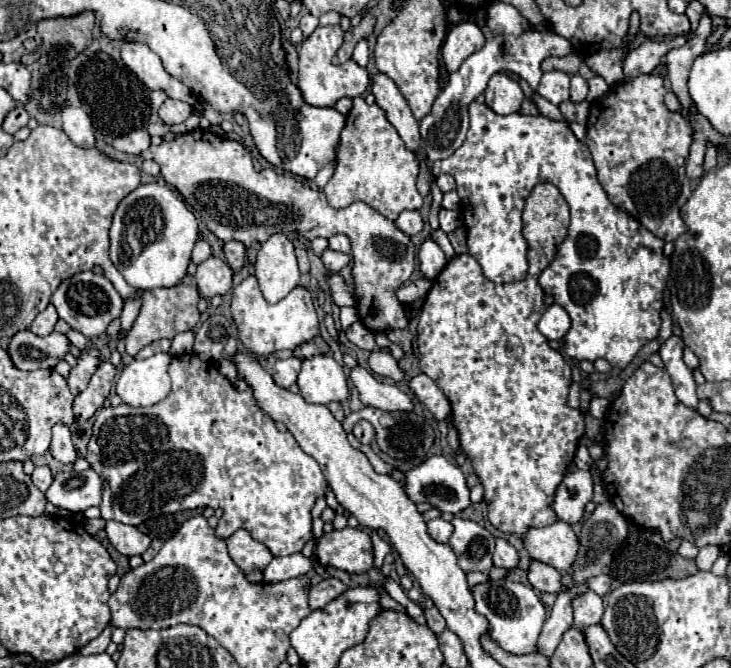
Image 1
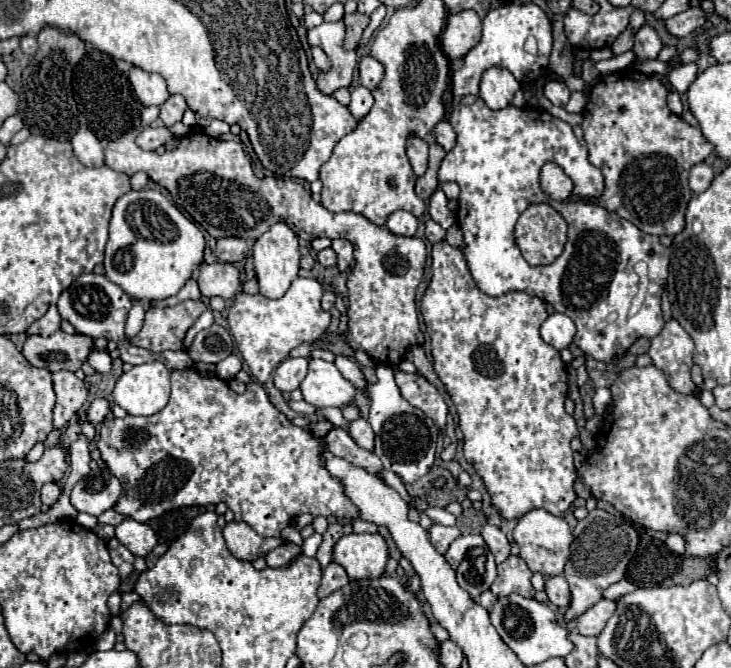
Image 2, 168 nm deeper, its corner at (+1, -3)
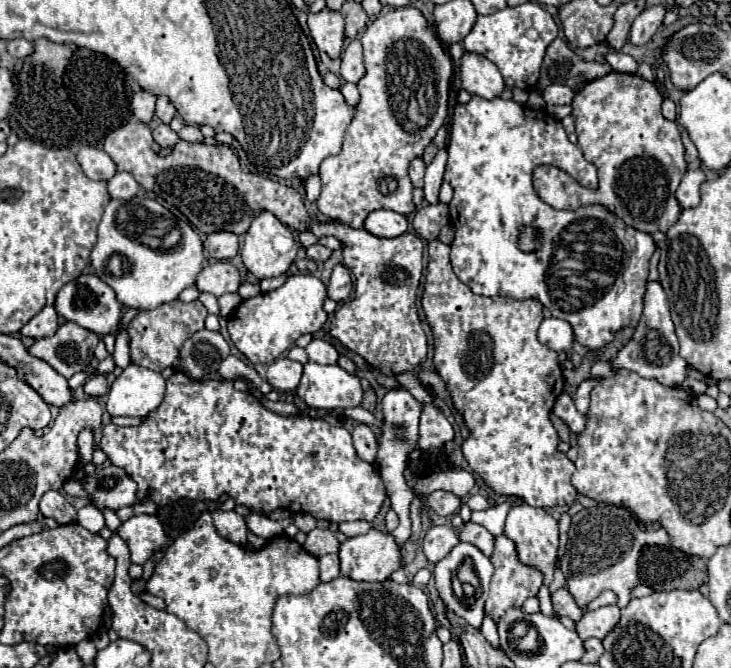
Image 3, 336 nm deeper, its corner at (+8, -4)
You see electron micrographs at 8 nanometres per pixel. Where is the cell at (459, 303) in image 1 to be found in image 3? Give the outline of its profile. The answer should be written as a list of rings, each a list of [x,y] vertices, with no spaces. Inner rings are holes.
[[[439,239],[435,241],[429,241],[429,265],[427,265],[427,277],[425,277],[425,291],[423,291],[423,299],[421,299],[421,305],[425,309],[425,315],[427,315],[427,321],[433,329],[433,337],[435,337],[435,357],[433,357],[433,363],[437,367],[437,373],[441,375],[441,379],[447,383],[447,389],[451,391],[451,397],[453,397],[453,403],[457,407],[457,411],[463,415],[465,419],[465,425],[467,429],[471,431],[471,437],[465,439],[463,443],[463,455],[467,459],[467,463],[471,465],[471,469],[475,473],[479,473],[485,483],[497,493],[497,495],[515,495],[515,497],[523,497],[525,503],[533,505],[533,507],[555,507],[555,505],[571,505],[577,497],[577,491],[575,487],[571,485],[571,475],[575,473],[575,463],[571,459],[565,457],[565,453],[557,451],[557,445],[559,445],[559,437],[557,437],[557,431],[555,427],[551,425],[549,421],[549,413],[553,409],[553,403],[557,401],[557,397],[563,393],[563,385],[565,385],[565,379],[563,379],[563,373],[561,373],[561,365],[559,365],[559,359],[557,359],[557,353],[547,349],[545,345],[541,345],[537,341],[537,329],[543,321],[543,305],[535,299],[511,299],[511,297],[483,297],[483,295],[475,295],[471,293],[471,289],[461,283],[457,279],[457,275],[453,273],[451,269],[451,263],[449,263],[449,245],[441,243]]]

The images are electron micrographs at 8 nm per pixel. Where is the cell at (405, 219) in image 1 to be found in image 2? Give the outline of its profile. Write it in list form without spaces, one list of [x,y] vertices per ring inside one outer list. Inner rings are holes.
[[[398,210],[398,212],[390,214],[386,228],[398,236],[414,236],[416,228],[418,228],[418,220],[414,214],[410,214],[406,210]]]

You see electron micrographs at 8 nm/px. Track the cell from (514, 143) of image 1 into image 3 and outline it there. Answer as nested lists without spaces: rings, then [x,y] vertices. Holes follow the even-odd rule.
[[[473,95],[467,105],[457,105],[455,111],[453,111],[451,137],[449,137],[447,151],[449,151],[449,159],[447,159],[447,169],[445,169],[445,181],[453,187],[453,199],[449,203],[449,217],[451,217],[451,223],[455,227],[455,241],[451,243],[451,265],[453,265],[455,275],[473,293],[487,295],[487,297],[505,295],[505,297],[513,297],[513,299],[537,299],[537,301],[541,301],[553,313],[553,317],[559,317],[559,319],[571,323],[575,339],[581,345],[587,345],[589,349],[605,347],[607,343],[613,341],[613,337],[615,337],[615,333],[619,329],[623,329],[623,327],[635,327],[639,323],[639,317],[643,313],[643,295],[645,295],[645,283],[647,283],[647,273],[649,273],[649,259],[651,259],[651,255],[655,251],[655,241],[651,239],[651,235],[625,225],[619,217],[615,217],[615,213],[611,213],[609,209],[605,209],[603,205],[597,205],[597,203],[595,205],[587,205],[587,207],[579,207],[575,211],[557,211],[551,205],[547,205],[537,195],[537,191],[533,189],[533,169],[539,167],[539,165],[559,167],[559,169],[567,171],[567,175],[571,175],[579,185],[583,185],[587,189],[597,189],[597,169],[595,169],[595,165],[589,163],[589,161],[585,161],[583,151],[579,149],[579,145],[573,145],[567,139],[567,133],[565,133],[561,121],[557,117],[551,117],[547,111],[533,111],[527,105],[519,105],[515,101],[505,101],[501,97],[495,97],[495,99],[489,101],[489,99]],[[523,227],[537,229],[539,239],[541,239],[539,249],[535,249],[531,253],[523,253],[519,249],[517,239],[519,239],[519,233],[521,233]]]

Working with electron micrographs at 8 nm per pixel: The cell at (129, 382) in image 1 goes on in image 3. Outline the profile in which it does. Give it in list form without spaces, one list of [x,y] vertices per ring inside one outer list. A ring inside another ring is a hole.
[[[131,363],[111,385],[107,411],[111,417],[147,417],[161,405],[163,393],[165,379],[161,373]]]

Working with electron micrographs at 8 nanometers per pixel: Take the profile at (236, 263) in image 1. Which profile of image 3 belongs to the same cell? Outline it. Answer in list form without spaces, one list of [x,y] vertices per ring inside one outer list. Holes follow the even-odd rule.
[[[217,231],[207,235],[207,253],[211,259],[233,259],[237,255],[237,235],[229,231]]]

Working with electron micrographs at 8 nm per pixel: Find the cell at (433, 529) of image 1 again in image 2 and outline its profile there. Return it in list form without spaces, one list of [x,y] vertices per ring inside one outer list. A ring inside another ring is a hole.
[[[434,524],[428,532],[430,532],[432,546],[434,546],[440,554],[446,554],[448,546],[460,536],[460,530],[458,530],[456,526],[442,526],[442,524]]]

